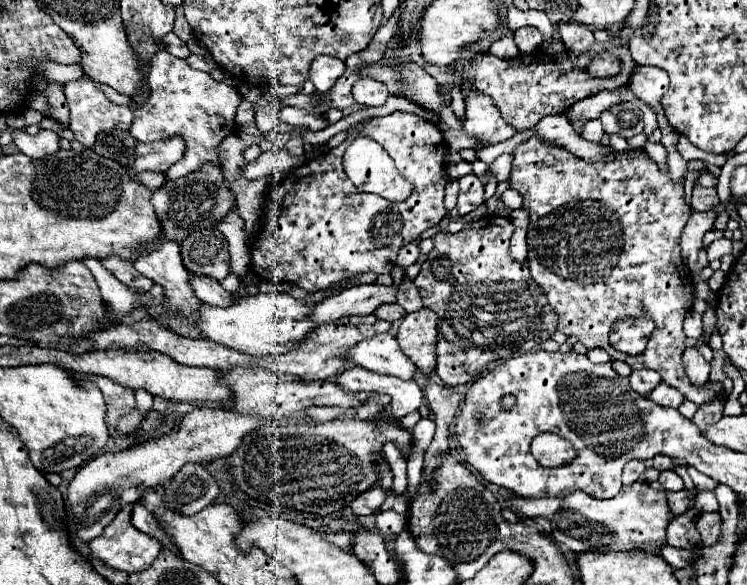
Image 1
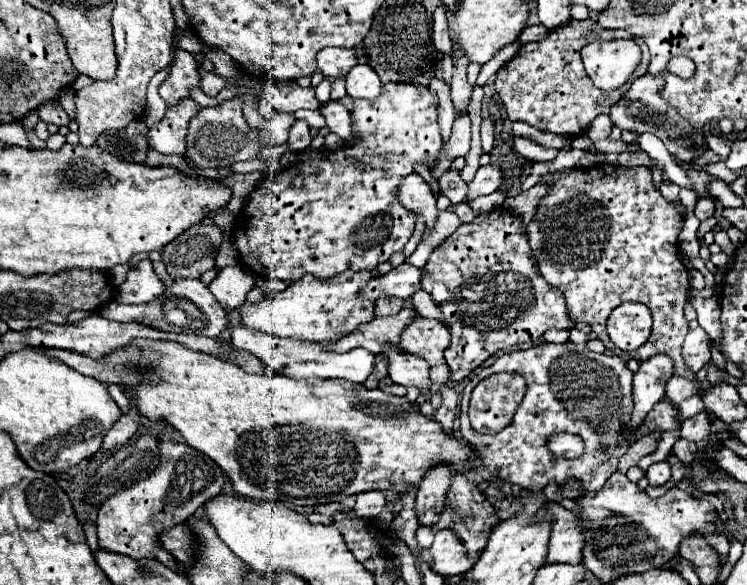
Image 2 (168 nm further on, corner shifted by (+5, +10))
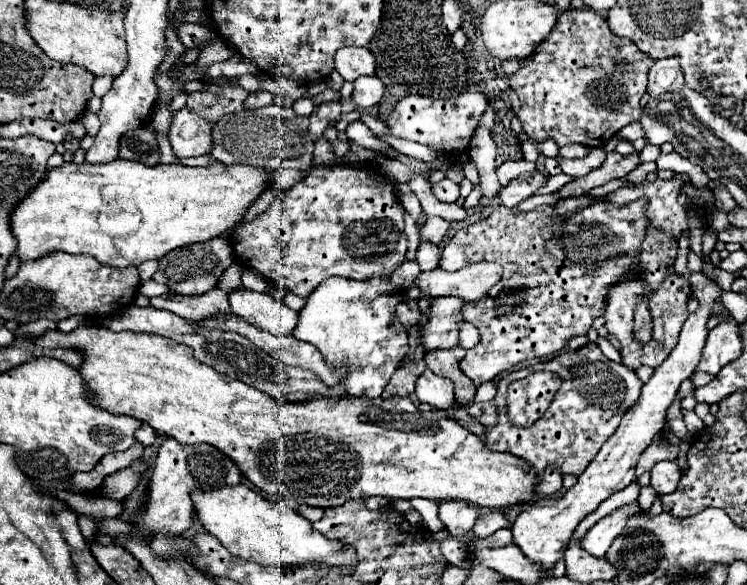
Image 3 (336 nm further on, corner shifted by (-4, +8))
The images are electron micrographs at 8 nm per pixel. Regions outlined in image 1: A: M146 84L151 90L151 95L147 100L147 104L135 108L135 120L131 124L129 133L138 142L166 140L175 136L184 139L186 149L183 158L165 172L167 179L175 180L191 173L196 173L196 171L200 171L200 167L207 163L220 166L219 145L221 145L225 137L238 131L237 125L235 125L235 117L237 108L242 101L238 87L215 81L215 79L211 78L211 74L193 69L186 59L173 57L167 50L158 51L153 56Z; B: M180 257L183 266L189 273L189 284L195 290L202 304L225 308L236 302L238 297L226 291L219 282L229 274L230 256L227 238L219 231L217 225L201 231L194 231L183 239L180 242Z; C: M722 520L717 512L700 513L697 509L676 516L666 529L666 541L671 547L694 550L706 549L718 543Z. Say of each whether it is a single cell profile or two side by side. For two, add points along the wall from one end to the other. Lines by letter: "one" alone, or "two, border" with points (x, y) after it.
A: one
B: two, border (189, 273), (210, 276), (218, 281)
C: two, border (700, 513), (696, 517), (695, 526), (701, 537), (701, 546)

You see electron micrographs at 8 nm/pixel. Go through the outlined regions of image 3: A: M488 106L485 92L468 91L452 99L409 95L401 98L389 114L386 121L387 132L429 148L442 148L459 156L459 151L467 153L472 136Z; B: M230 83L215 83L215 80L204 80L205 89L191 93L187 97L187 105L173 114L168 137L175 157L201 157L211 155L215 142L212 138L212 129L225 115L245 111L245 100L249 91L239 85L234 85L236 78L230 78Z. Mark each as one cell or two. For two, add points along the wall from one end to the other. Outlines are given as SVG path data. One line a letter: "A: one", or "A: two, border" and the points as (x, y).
A: one
B: one

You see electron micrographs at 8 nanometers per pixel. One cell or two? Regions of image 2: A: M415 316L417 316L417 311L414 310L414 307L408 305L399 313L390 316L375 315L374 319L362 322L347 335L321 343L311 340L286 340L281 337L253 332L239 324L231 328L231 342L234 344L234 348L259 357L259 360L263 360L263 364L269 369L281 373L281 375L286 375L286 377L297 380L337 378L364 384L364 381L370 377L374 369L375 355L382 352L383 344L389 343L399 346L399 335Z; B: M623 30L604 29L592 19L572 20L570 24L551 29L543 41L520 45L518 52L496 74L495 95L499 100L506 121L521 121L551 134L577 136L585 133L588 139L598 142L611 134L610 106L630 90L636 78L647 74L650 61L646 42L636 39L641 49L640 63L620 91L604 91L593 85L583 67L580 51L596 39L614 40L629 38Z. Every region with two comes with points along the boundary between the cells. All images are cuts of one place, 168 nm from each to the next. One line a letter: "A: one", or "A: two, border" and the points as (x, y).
A: two, border (321, 343), (325, 349), (334, 352), (346, 352), (353, 348), (363, 347), (374, 356)
B: two, border (608, 114), (598, 114), (589, 123), (585, 132)

